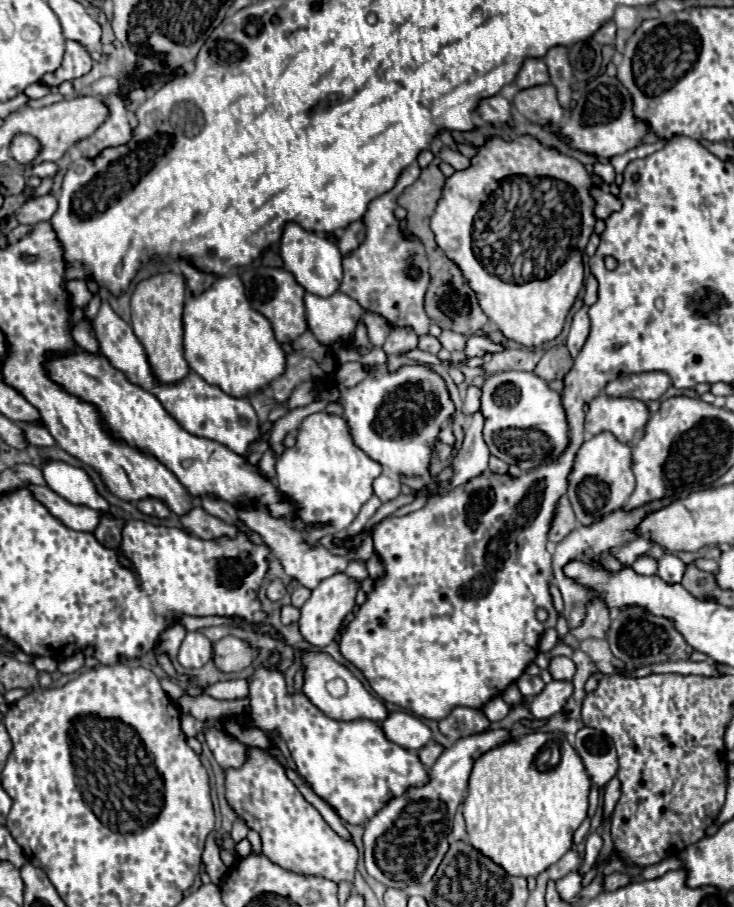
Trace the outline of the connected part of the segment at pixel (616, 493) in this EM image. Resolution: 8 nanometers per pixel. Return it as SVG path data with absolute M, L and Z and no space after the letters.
M600 432L586 440L574 458L574 466L568 474L568 498L578 518L578 524L592 524L600 516L622 508L628 496L634 492L632 474L632 446L618 442L610 432Z

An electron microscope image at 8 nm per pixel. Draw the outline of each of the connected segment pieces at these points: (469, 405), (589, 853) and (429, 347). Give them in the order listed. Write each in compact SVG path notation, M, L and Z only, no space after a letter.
M468 384L468 394L466 394L466 400L464 400L464 412L466 412L466 416L472 416L480 408L480 396L482 396L480 386Z
M593 832L587 836L585 840L585 856L579 869L582 875L586 874L593 867L602 846L603 840L597 832Z
M426 334L426 336L420 336L420 344L418 344L418 348L420 348L420 350L426 350L426 352L432 352L432 354L438 354L442 346L440 346L438 338Z

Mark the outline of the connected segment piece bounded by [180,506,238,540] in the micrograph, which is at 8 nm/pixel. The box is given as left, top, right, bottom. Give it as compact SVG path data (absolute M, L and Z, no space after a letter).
M200 506L192 508L192 512L182 516L180 520L182 520L186 530L190 530L192 534L196 534L202 540L216 540L216 538L224 538L224 536L236 538L236 534L238 534L236 526L230 526L230 524L210 516Z

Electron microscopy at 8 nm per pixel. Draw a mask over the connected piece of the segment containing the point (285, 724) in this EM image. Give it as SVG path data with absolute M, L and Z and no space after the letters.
M268 668L256 670L250 678L250 714L246 726L262 728L270 738L272 732L278 730L278 734L286 740L290 756L296 764L296 770L300 776L306 778L314 794L318 794L322 800L326 800L346 824L364 824L368 818L372 818L388 800L402 796L410 786L420 786L428 782L428 770L420 764L418 756L406 748L400 748L392 744L384 732L380 732L380 726L370 720L332 720L324 712L320 712L304 694L288 694L286 682L282 672L270 672Z

